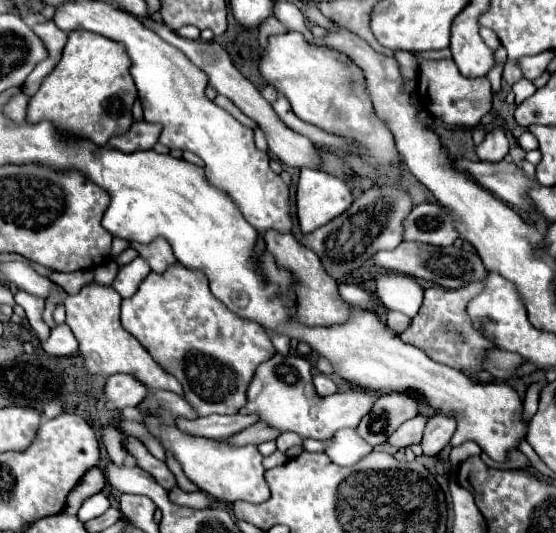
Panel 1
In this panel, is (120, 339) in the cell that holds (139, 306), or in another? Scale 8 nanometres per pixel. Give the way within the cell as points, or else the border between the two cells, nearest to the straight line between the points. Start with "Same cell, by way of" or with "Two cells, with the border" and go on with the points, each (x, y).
Two cells, with the border (122, 298), (120, 318), (123, 327), (147, 348), (153, 359), (163, 369), (166, 369), (167, 373), (175, 376), (176, 380), (180, 381), (182, 390)

